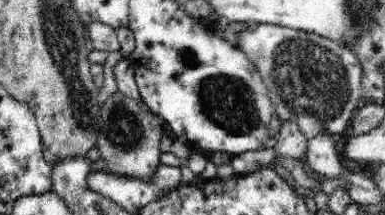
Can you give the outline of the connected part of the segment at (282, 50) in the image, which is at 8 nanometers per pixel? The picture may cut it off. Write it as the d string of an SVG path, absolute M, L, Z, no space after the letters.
M256 24L255 27L237 31L237 41L234 45L243 50L245 56L253 62L257 73L267 88L273 113L283 122L293 121L309 138L321 135L335 135L339 140L350 132L350 123L355 111L363 103L361 99L361 77L363 68L359 60L347 46L336 40L327 39L315 32L294 30L290 27L273 24Z

